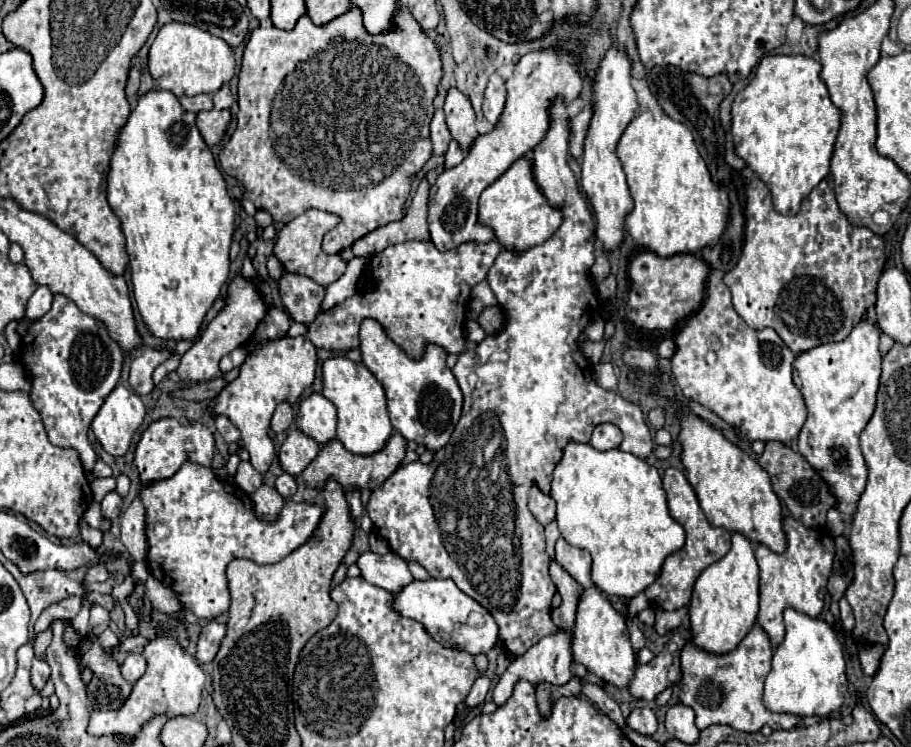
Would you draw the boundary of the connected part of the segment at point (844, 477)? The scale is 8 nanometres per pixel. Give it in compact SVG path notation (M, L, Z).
M863 317L843 341L803 351L793 363L793 381L801 389L809 411L799 433L799 453L821 473L837 497L837 507L827 515L827 527L833 535L841 535L851 523L857 499L867 483L867 465L859 447L859 435L875 411L881 375L879 335L879 327Z

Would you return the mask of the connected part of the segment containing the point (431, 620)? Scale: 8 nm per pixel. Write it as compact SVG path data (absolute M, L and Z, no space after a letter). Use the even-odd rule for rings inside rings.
M413 579L409 585L405 585L399 593L393 595L393 609L401 617L409 617L423 623L427 633L445 647L455 647L459 651L479 655L489 653L497 643L497 623L493 621L493 617L477 601L467 597L451 579L427 579L427 581ZM473 611L485 617L485 623L481 627L473 627L467 623L469 613Z

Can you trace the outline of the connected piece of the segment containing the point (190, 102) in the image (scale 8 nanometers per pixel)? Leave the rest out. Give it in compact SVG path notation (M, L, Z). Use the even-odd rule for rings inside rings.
M195 95L195 97L181 97L179 99L181 107L185 111L193 111L193 113L199 113L203 109L211 109L213 103L211 103L211 95Z

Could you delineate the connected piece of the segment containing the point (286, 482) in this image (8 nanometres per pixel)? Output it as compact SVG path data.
M283 473L275 479L275 489L279 491L279 495L283 499L289 499L289 495L295 495L295 491L297 491L297 481L289 473Z

